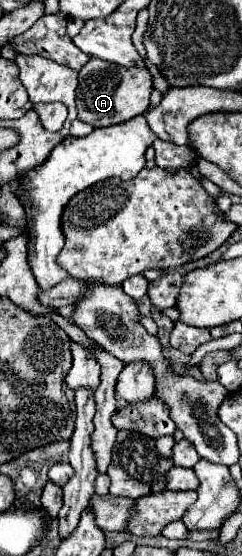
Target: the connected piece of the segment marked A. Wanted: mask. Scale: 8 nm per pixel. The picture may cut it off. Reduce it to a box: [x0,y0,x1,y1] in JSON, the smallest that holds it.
[77,58,153,128]

